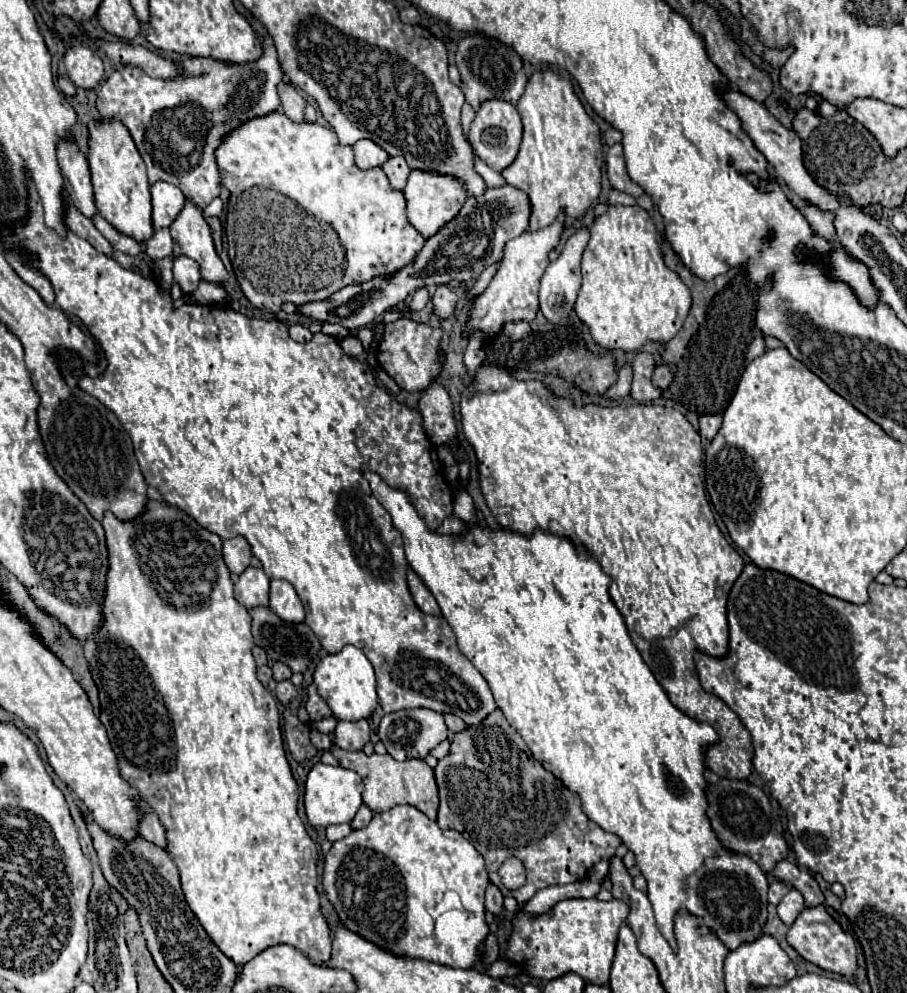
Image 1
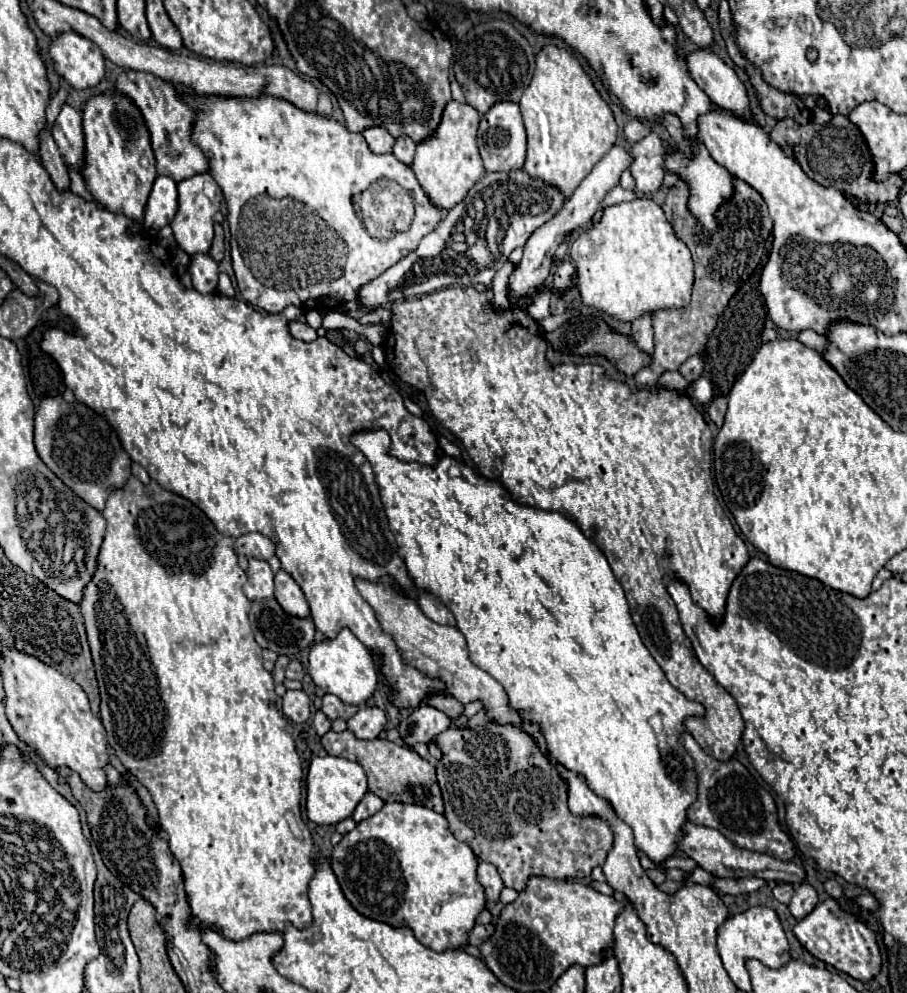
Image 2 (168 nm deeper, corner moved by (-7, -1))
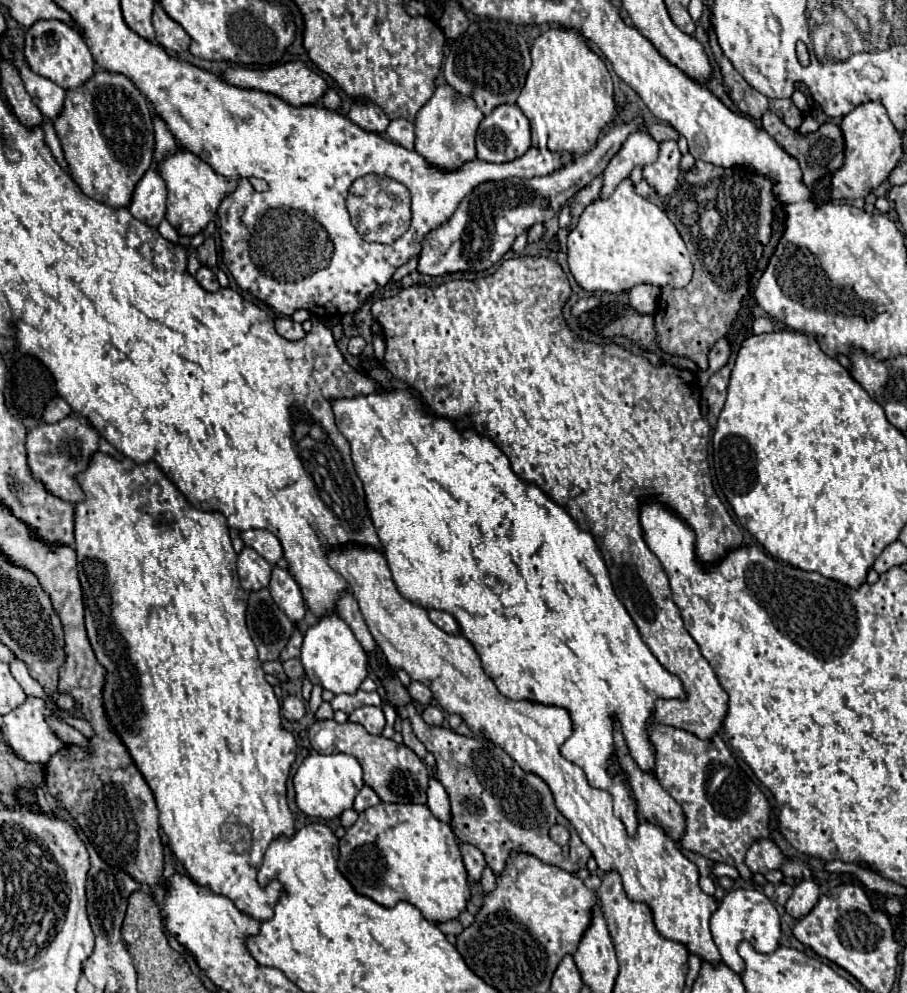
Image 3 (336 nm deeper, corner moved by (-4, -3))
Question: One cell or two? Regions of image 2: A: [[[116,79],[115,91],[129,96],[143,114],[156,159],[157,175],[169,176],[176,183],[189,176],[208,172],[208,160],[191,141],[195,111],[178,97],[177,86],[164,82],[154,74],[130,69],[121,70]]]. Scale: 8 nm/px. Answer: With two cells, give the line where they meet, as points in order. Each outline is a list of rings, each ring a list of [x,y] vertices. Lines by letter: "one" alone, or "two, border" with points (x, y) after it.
A: one

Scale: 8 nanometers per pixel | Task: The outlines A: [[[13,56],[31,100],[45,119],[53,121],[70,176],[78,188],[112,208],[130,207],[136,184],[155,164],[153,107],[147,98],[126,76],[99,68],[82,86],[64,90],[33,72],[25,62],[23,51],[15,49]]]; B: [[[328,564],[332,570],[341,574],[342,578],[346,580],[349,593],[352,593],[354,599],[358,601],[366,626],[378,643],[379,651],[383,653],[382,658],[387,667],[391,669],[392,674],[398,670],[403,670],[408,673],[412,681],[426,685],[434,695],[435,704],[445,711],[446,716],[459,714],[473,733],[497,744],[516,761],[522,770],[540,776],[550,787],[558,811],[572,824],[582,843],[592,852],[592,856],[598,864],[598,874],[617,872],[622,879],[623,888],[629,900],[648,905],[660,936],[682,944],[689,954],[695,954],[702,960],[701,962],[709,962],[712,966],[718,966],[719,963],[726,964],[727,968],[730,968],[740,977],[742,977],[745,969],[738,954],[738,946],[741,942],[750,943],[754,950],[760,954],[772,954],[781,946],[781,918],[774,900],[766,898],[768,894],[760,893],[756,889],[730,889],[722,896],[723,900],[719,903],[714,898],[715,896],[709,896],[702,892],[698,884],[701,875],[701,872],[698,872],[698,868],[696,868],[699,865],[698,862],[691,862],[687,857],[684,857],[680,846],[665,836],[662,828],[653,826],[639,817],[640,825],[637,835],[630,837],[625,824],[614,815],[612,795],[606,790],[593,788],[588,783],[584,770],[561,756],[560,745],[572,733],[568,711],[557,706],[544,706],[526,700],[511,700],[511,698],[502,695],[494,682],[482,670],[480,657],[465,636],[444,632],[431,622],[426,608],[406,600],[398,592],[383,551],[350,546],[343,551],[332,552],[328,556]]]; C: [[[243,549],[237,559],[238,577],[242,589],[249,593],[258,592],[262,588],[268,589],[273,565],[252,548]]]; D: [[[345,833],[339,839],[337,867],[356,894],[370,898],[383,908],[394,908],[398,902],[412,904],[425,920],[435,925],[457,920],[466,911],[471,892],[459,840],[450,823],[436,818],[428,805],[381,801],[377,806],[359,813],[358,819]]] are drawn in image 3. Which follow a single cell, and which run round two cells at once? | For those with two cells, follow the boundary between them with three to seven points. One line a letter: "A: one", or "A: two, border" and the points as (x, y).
A: two, border (65, 90), (61, 111), (52, 120)
B: two, border (719, 903), (709, 918), (708, 926), (721, 962)
C: one
D: one

